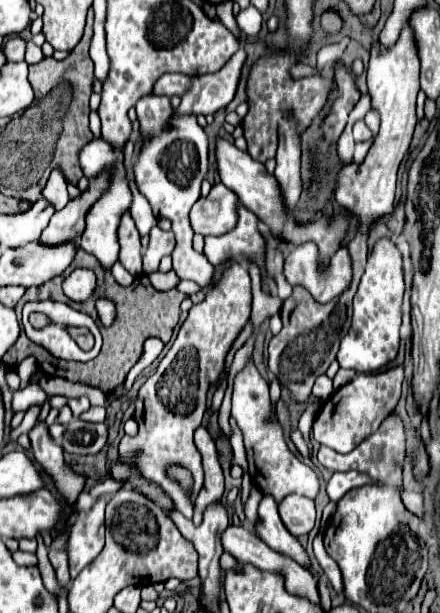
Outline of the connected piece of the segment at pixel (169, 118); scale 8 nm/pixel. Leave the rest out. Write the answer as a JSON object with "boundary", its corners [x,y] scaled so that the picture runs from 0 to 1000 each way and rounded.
{"boundary":[[[332,155],[309,171],[309,188],[318,201],[323,237],[305,250],[300,279],[314,312],[336,325],[355,354],[377,354],[391,361],[391,377],[400,380],[400,403],[389,418],[375,418],[361,432],[373,445],[395,439],[409,455],[432,455],[459,468],[482,465],[486,436],[468,426],[468,418],[436,406],[436,370],[427,347],[455,321],[455,299],[473,279],[473,227],[464,210],[441,197],[441,188],[400,188],[386,171],[386,158]]]}

